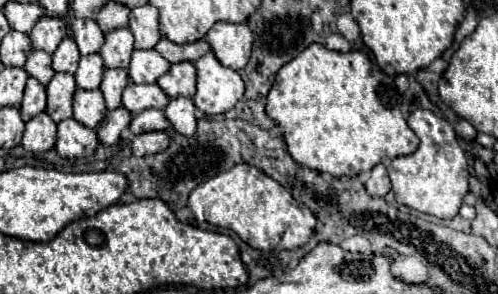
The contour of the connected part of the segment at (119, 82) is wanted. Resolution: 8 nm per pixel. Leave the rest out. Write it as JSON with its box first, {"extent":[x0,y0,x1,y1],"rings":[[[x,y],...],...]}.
{"extent":[99,69,129,109],"rings":[[[105,69],[99,89],[105,97],[107,109],[121,107],[121,93],[127,83],[129,83],[129,75],[125,69]]]}

